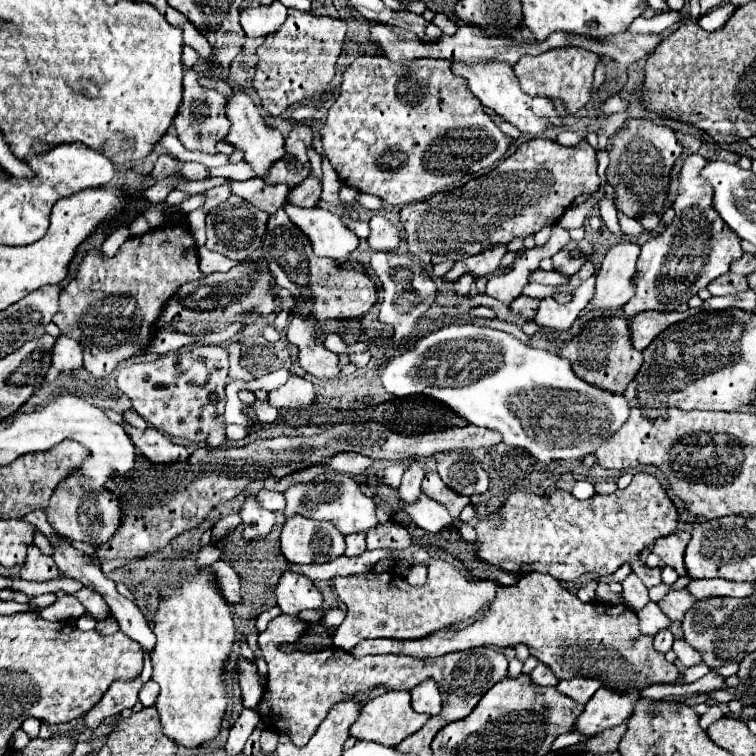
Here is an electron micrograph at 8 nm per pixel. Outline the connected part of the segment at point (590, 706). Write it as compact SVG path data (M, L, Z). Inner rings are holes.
M601 687L579 715L575 731L593 737L623 723L627 717L631 717L639 697L639 693L609 693L607 687Z

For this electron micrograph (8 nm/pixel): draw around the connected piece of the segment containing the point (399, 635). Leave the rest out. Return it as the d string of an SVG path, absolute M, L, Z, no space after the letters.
M435 559L429 565L429 581L423 587L411 587L403 577L393 573L359 573L351 577L335 577L337 595L347 605L347 619L335 631L333 645L351 651L365 639L417 639L441 627L451 627L473 619L493 601L499 589L493 581L469 581L447 561Z

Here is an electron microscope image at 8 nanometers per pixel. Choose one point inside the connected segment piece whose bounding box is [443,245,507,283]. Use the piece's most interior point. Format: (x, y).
(487, 263)

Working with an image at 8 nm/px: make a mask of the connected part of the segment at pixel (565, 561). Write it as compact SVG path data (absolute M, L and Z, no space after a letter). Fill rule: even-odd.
M635 473L627 489L617 489L611 495L593 495L585 501L565 491L555 491L545 497L515 491L503 507L475 525L475 547L485 563L517 575L541 571L559 581L573 581L585 573L607 577L627 563L644 585L653 587L662 583L662 569L647 567L639 555L643 547L673 533L679 525L679 513L657 477ZM497 515L505 519L499 529L491 525L491 519Z

